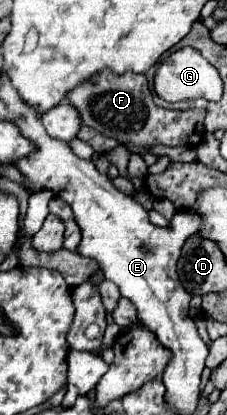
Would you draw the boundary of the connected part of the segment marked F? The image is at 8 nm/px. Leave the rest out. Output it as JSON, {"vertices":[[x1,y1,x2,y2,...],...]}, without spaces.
{"vertices":[[104,69,90,81,76,87,68,101,80,111,82,123,96,129,98,133,116,139,118,143,132,143,136,147,168,147,189,146,189,137,196,133,202,137,202,121,206,117,206,109,188,109,188,111,172,111,156,107,146,83,144,75,126,73,116,77,112,71]]}

